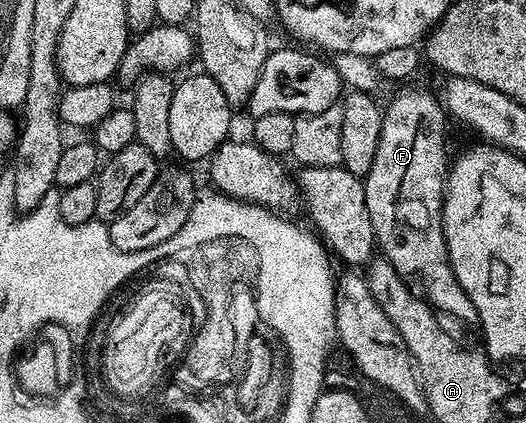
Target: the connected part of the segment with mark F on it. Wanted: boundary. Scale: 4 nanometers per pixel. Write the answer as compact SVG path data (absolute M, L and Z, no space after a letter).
M400 93L393 99L384 109L384 118L382 119L382 135L378 135L378 152L374 155L374 164L370 167L370 171L362 178L364 183L364 194L366 195L366 211L370 211L370 223L374 227L374 235L376 243L383 260L388 261L400 273L400 275L409 282L420 284L419 292L425 301L435 310L437 314L445 313L448 317L457 317L460 321L476 321L476 308L474 303L470 303L470 295L466 295L466 291L462 291L462 283L458 283L458 279L452 270L452 264L448 258L446 251L446 239L442 231L442 211L444 210L444 195L448 183L448 171L450 168L450 157L444 154L444 121L446 122L446 110L439 100L436 101L432 97L427 97L424 93Z

